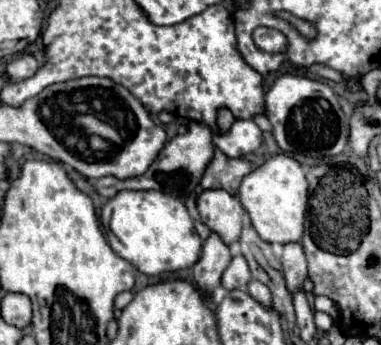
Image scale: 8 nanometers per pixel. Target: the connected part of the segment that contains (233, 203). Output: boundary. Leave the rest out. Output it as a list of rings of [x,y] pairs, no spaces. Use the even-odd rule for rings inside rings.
[[[204,190],[198,200],[198,212],[202,222],[226,244],[232,244],[240,238],[244,208],[238,198],[228,194],[226,190]]]

